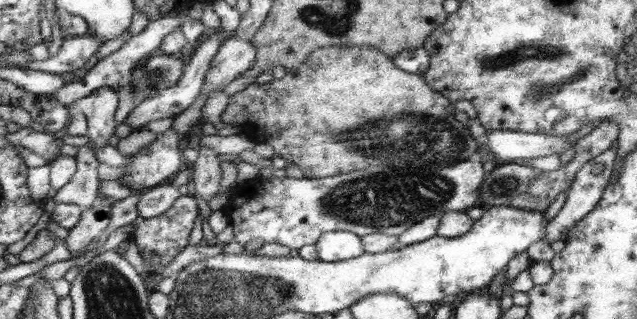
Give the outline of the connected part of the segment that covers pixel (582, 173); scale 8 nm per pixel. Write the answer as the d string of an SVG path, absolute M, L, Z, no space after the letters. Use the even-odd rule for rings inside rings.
M608 149L607 152L600 154L600 156L594 157L594 159L588 161L583 169L578 171L576 177L572 181L570 189L567 191L567 197L562 209L558 214L553 217L549 224L545 226L545 235L544 241L546 243L552 243L559 239L560 234L565 229L568 229L570 226L574 226L577 221L580 221L583 217L586 217L590 211L596 207L596 204L600 202L606 186L608 186L608 181L612 178L612 173L615 169L615 161L617 151L614 149Z

